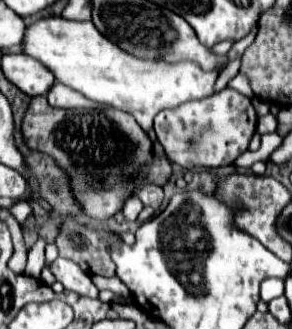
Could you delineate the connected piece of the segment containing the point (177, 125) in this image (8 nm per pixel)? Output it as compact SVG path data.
M224 88L210 98L184 102L172 110L162 110L154 118L154 132L164 146L166 156L182 168L192 166L228 166L246 152L252 134L256 132L256 112L248 96L238 90Z

